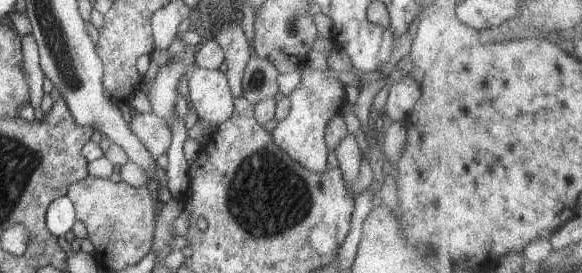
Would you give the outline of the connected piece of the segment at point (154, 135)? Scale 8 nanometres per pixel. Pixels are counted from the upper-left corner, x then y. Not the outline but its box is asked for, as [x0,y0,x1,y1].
[129,113,171,154]

